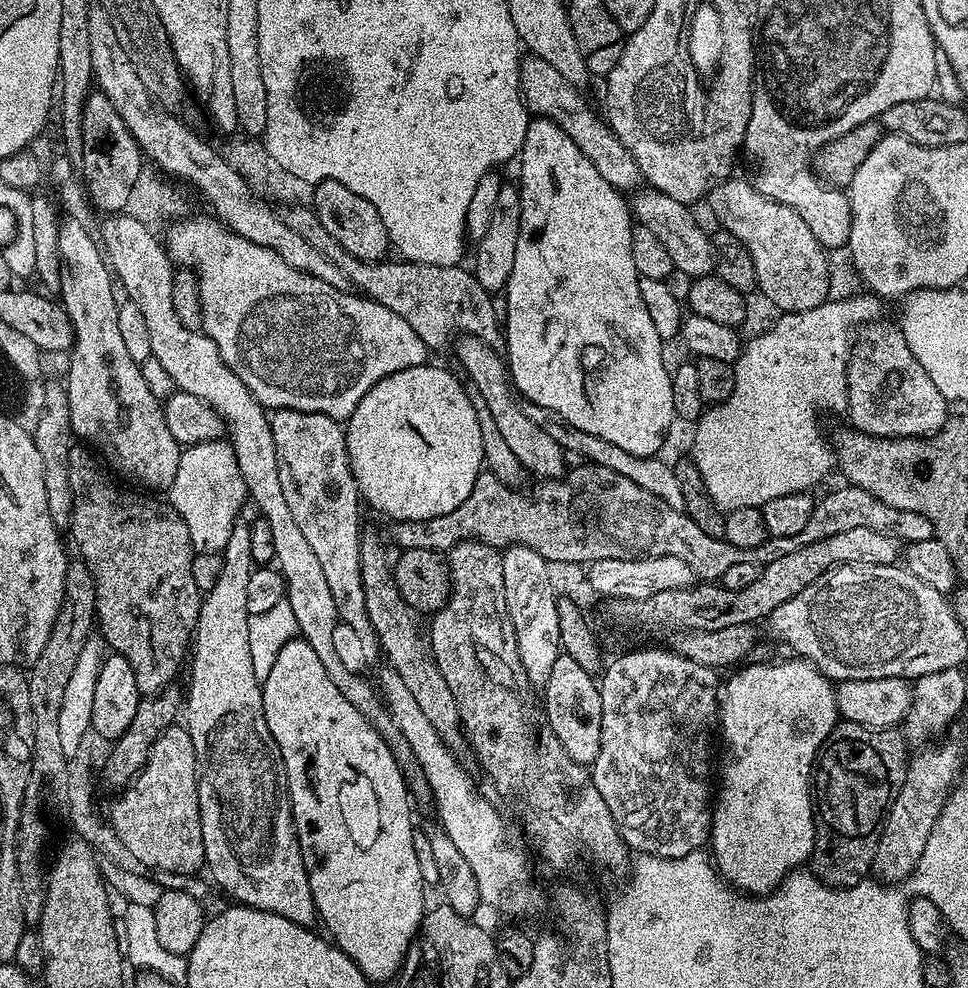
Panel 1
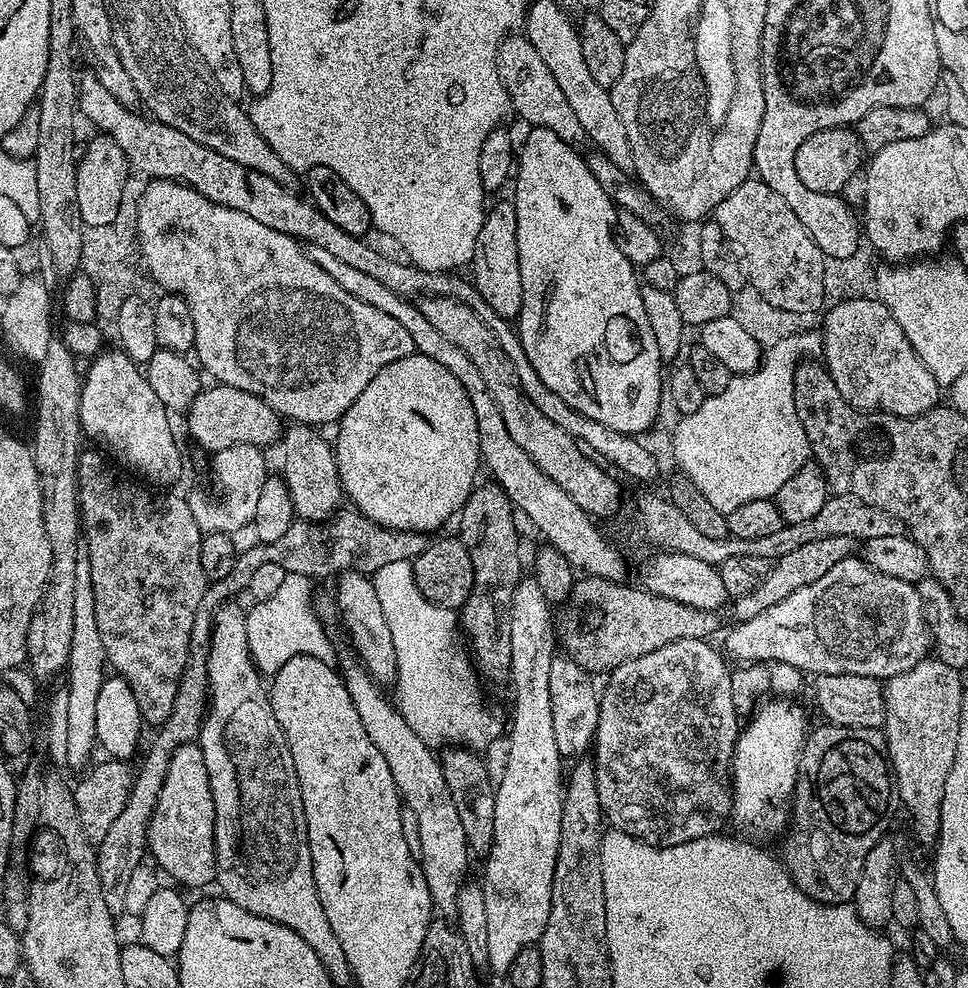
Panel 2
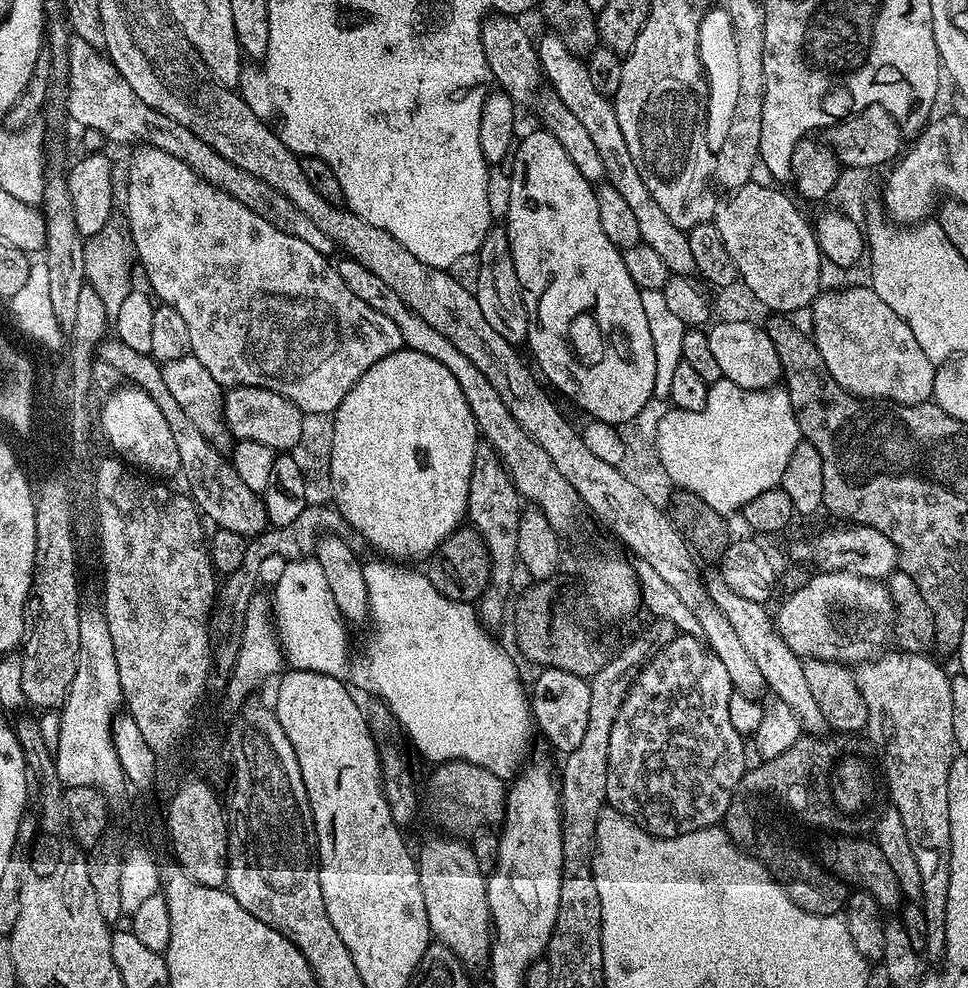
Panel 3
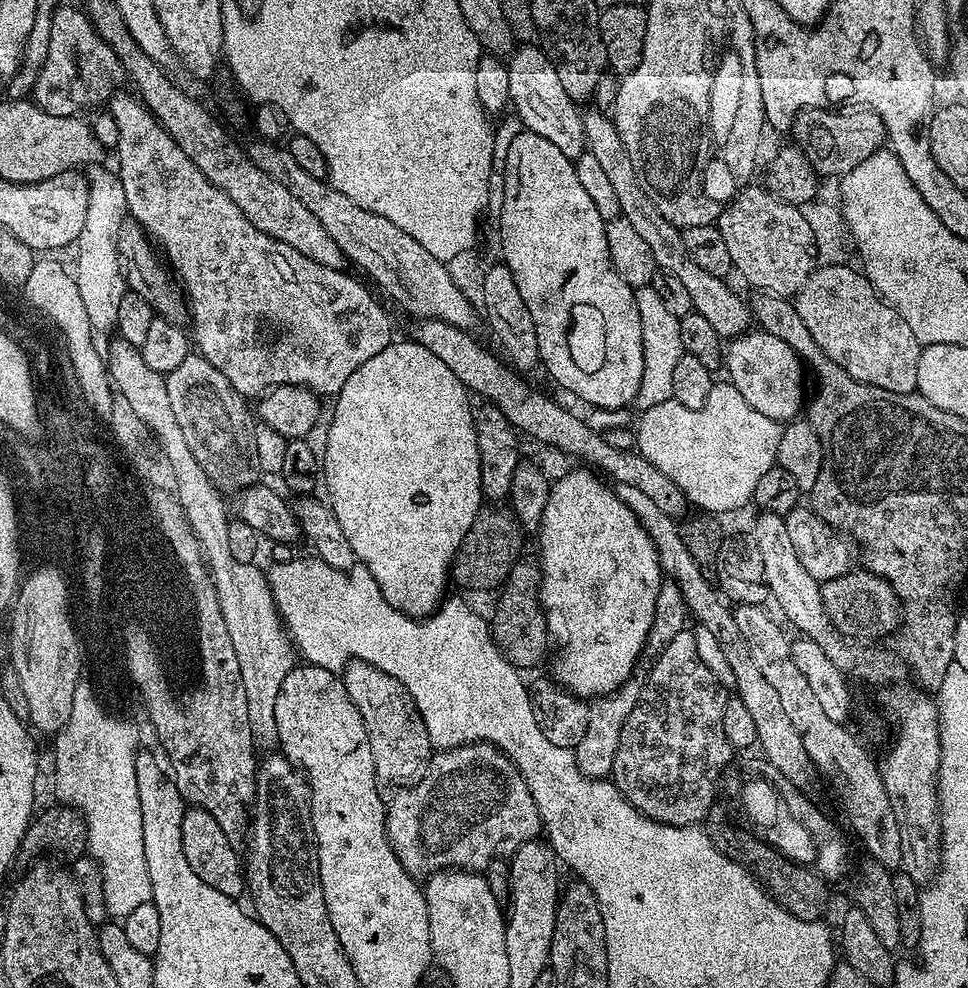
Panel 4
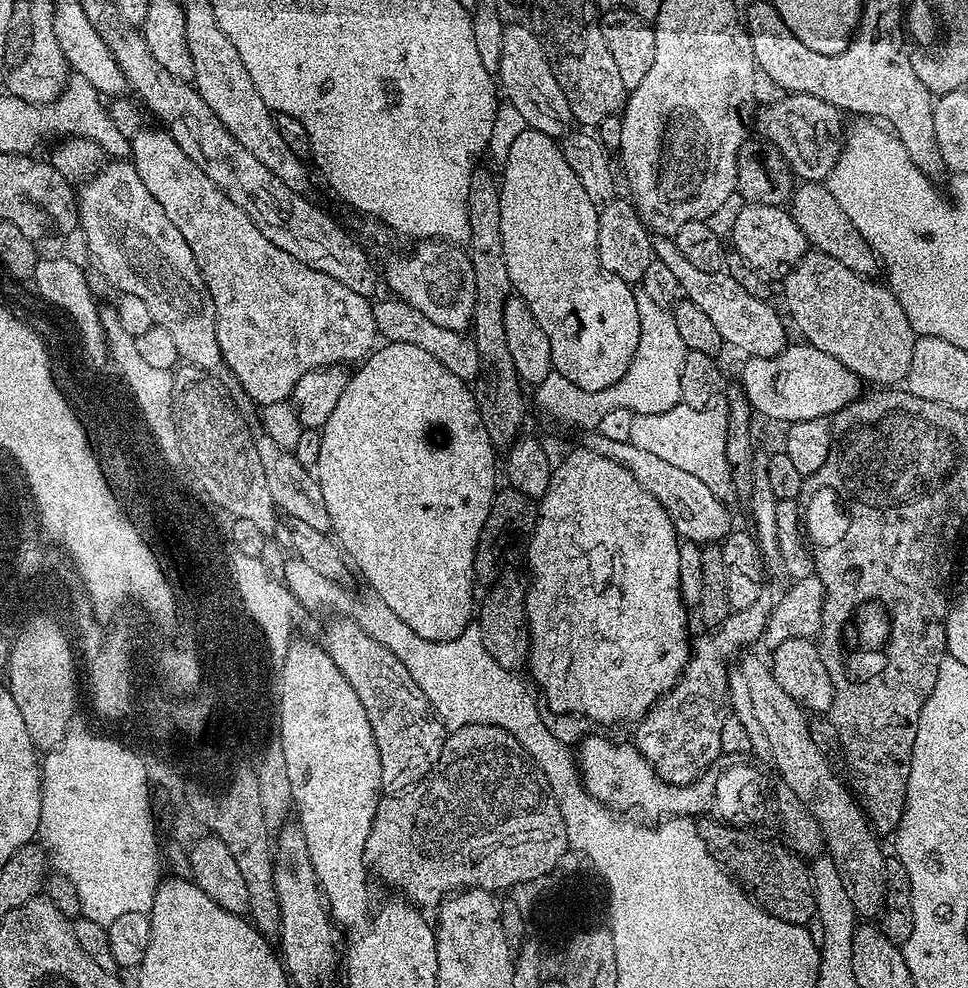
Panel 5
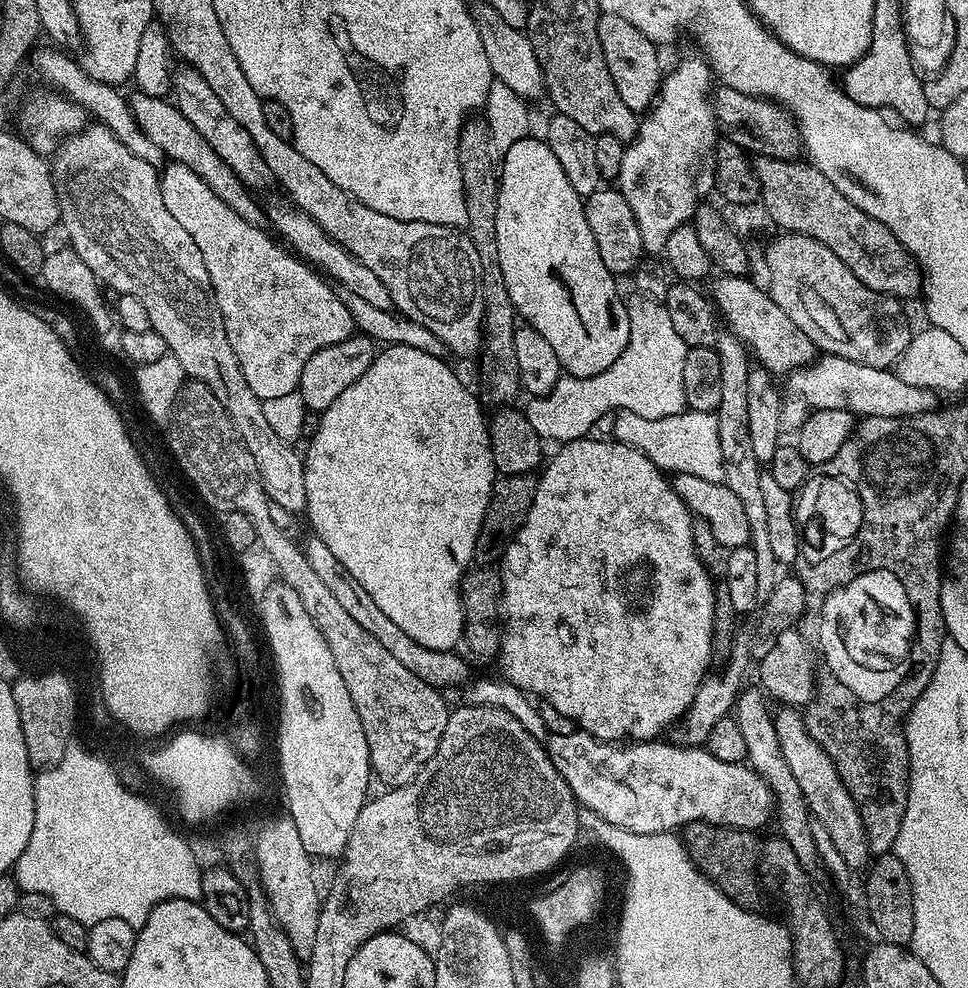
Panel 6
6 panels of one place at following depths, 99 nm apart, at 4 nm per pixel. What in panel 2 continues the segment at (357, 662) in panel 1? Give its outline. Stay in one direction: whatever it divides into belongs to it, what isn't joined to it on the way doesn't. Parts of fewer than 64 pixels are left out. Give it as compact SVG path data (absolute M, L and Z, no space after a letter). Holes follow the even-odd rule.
M293 423L292 428L283 433L282 445L284 444L284 471L282 477L285 485L289 490L289 496L293 500L293 510L295 515L302 520L310 520L313 522L323 521L323 516L331 517L333 513L341 507L342 504L342 481L338 474L338 466L336 465L336 450L324 436L319 436L315 427L306 424Z

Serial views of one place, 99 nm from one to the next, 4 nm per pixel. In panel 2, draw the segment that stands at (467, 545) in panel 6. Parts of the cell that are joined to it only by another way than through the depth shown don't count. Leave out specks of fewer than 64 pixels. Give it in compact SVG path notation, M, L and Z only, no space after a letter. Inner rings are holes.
M413 354L390 362L390 366L382 366L370 378L366 390L354 398L354 406L346 410L336 430L334 447L343 495L352 499L350 504L355 511L376 524L432 534L435 528L442 527L459 513L478 483L476 471L481 471L482 461L474 406L470 406L462 382L442 362L434 362L429 356Z

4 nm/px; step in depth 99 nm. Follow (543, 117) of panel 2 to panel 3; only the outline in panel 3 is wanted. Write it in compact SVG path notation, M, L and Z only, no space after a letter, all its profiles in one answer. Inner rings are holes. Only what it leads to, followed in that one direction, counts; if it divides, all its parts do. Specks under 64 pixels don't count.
M492 14L480 26L482 48L486 54L488 70L499 91L505 92L517 106L524 106L537 99L542 88L540 56L536 53L537 41L520 25L515 16Z

